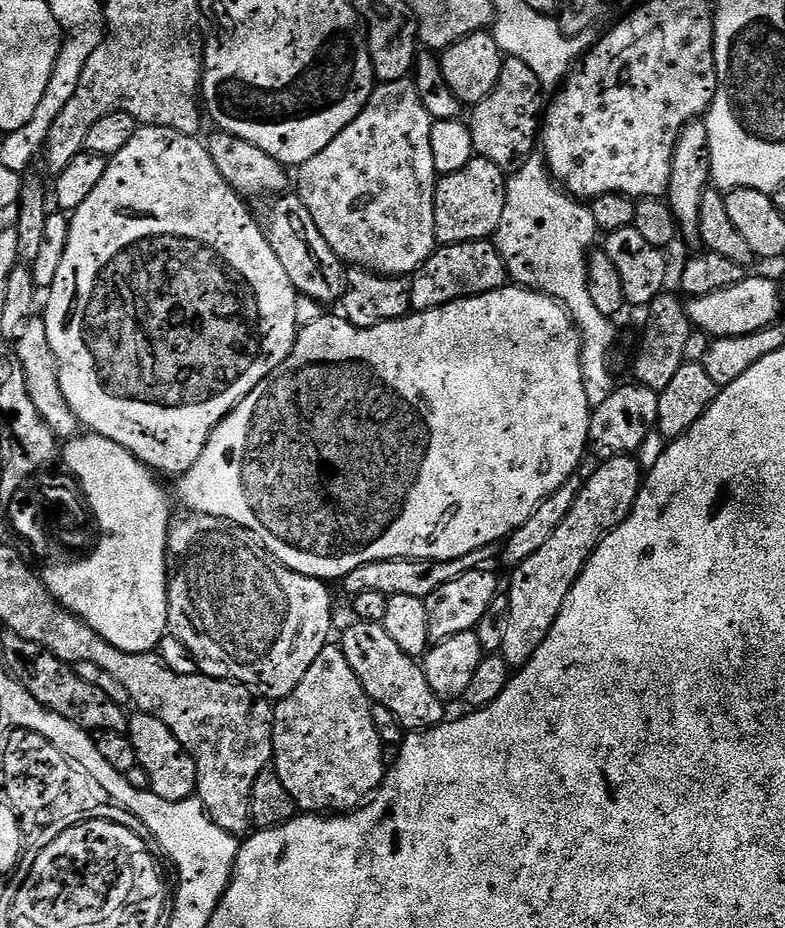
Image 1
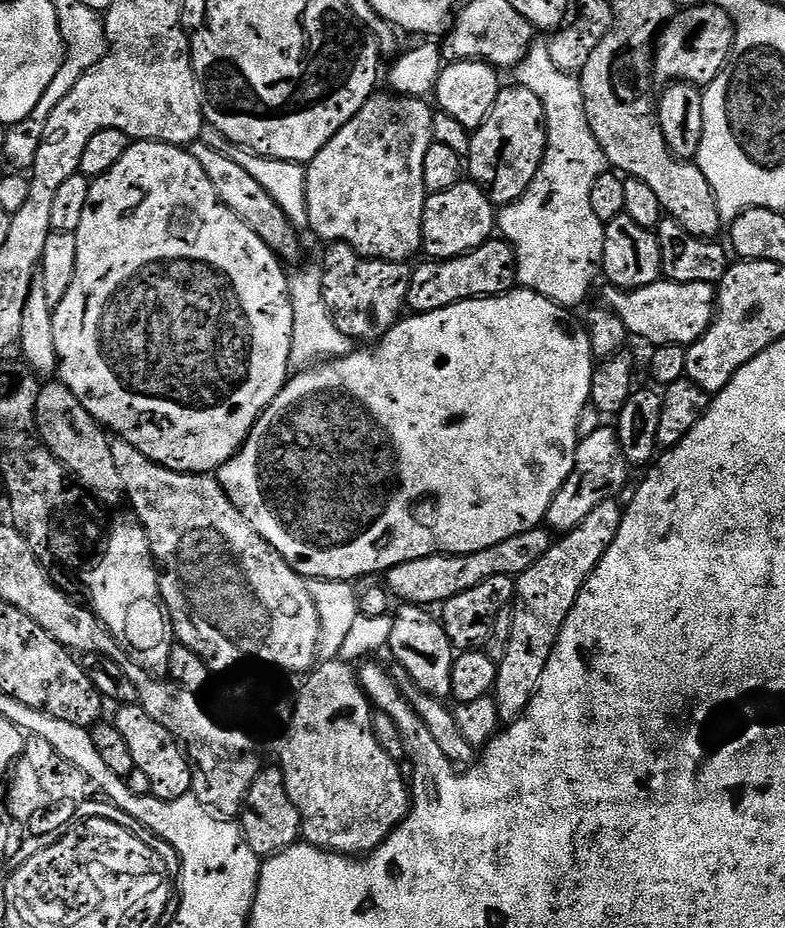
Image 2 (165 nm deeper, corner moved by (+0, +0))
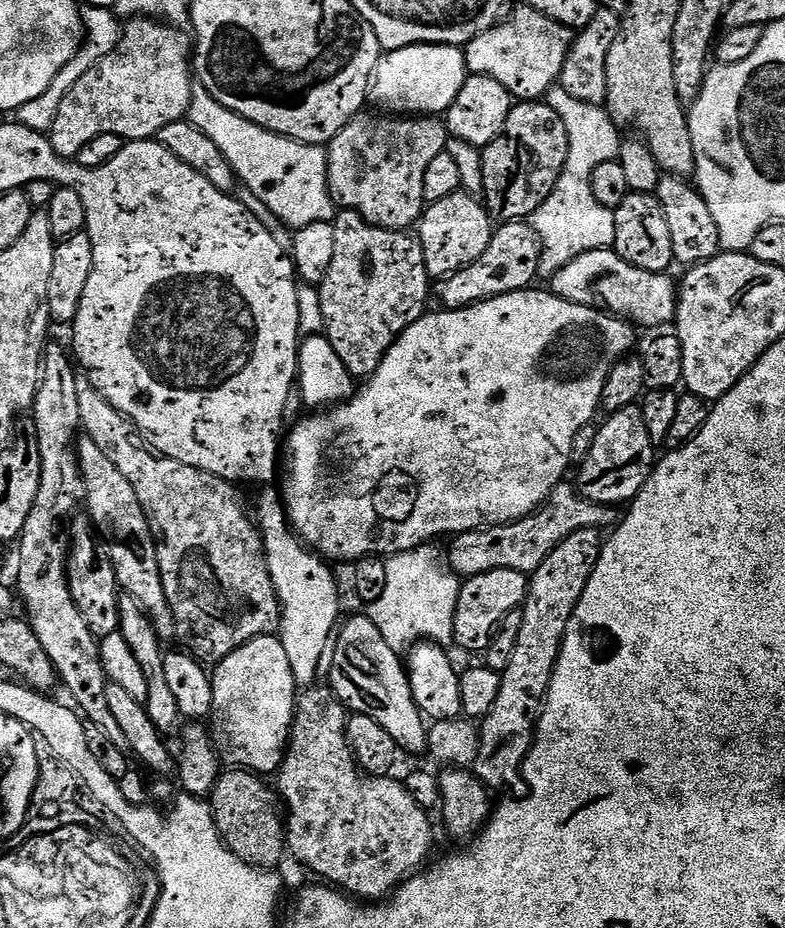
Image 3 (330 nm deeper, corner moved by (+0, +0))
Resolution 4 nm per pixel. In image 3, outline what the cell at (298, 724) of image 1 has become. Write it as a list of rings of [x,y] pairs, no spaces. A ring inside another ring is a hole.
[[[309,687],[296,701],[296,715],[278,773],[279,795],[286,809],[286,848],[290,856],[317,872],[321,881],[361,901],[379,902],[429,863],[428,855],[432,852],[429,813],[410,798],[399,779],[391,780],[393,777],[388,774],[365,774],[357,767],[348,747],[349,713],[331,687],[318,687]]]

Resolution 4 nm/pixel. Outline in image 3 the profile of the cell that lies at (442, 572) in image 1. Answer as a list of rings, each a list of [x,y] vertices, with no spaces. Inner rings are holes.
[[[561,482],[549,494],[544,506],[526,518],[515,520],[513,524],[479,528],[451,537],[449,544],[452,545],[448,552],[446,548],[446,563],[461,578],[486,574],[499,568],[531,574],[538,570],[538,566],[542,566],[542,562],[546,562],[546,558],[562,541],[570,538],[570,534],[587,528],[611,529],[618,520],[616,512],[615,507],[590,502],[580,493],[579,488],[568,482]]]

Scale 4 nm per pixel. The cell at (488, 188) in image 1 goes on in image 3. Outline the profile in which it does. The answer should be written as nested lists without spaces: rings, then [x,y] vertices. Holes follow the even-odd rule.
[[[466,191],[455,192],[450,198],[428,204],[418,221],[418,235],[429,277],[453,276],[458,270],[470,266],[470,262],[478,262],[486,246],[490,246],[493,231],[494,220],[488,215],[487,207]]]

